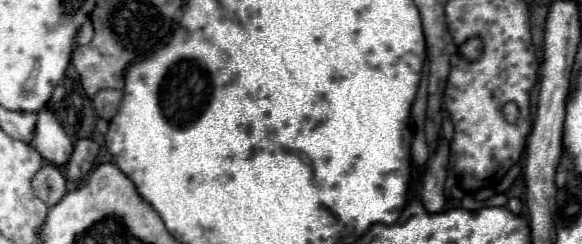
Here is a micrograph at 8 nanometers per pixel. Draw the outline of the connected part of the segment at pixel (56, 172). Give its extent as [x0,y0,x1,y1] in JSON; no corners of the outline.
[32,164,66,206]

